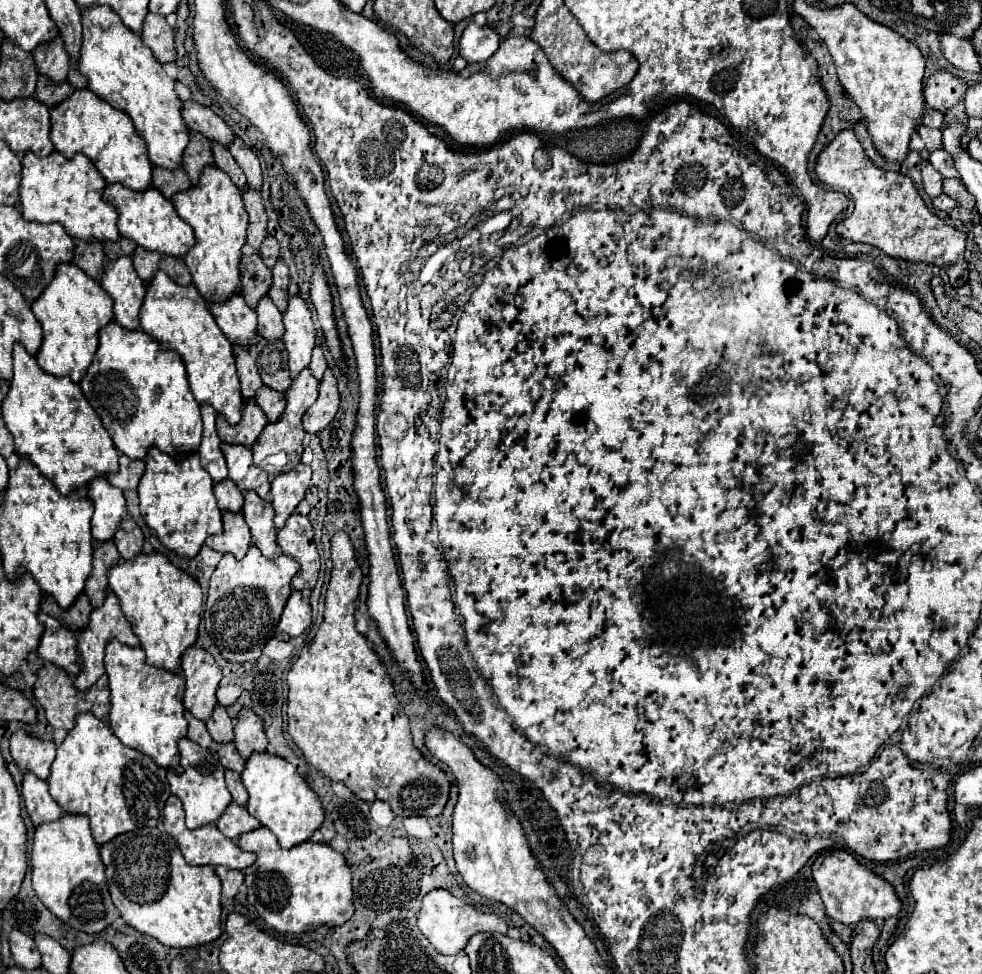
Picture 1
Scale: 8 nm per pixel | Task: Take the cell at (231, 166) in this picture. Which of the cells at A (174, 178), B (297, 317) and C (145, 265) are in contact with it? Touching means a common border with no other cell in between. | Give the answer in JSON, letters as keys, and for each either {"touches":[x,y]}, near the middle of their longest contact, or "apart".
{"A":"apart","B":"apart","C":"apart"}

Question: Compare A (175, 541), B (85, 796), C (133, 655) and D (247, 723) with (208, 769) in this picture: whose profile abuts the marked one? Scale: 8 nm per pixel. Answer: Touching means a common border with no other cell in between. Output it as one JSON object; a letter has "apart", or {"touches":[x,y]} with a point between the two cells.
{"A":"apart","B":{"touches":[168,783]},"C":{"touches":[179,758]},"D":"apart"}

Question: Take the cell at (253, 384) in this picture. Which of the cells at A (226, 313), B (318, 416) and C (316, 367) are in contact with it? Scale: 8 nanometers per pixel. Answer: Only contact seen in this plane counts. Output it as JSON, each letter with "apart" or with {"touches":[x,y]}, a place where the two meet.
{"A":{"touches":[241,347]},"B":"apart","C":"apart"}

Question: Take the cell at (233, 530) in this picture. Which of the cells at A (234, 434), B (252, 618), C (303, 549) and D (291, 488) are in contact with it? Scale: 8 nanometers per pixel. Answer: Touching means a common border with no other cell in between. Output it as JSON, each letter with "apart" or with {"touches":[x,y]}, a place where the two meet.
{"A":"apart","B":{"touches":[236,557]},"C":"apart","D":"apart"}

